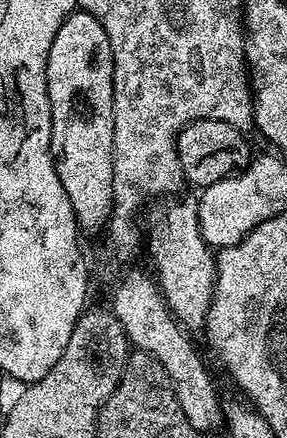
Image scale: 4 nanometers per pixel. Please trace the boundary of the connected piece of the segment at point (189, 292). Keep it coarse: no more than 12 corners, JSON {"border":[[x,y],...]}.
{"border":[[198,205],[150,227],[157,287],[183,328],[205,328],[216,255]]}

